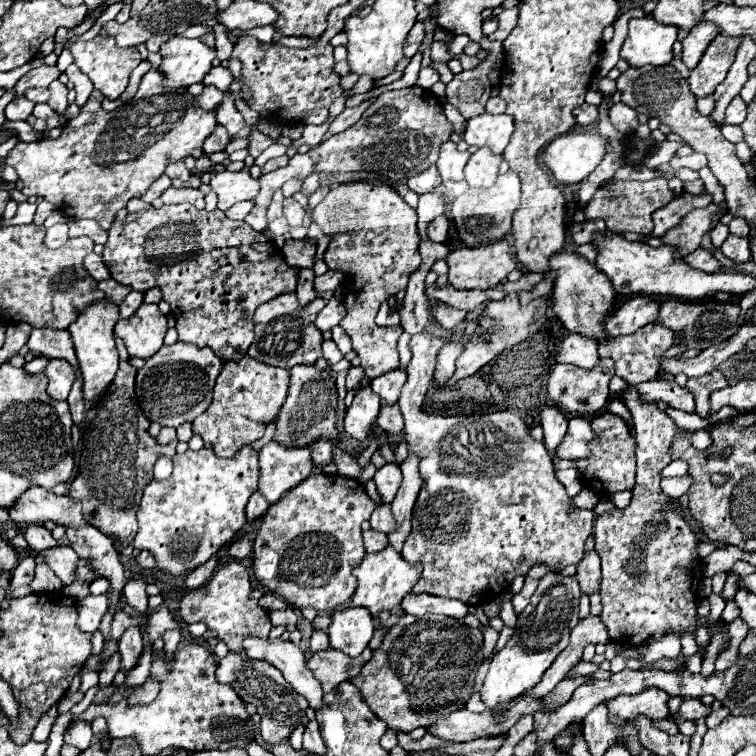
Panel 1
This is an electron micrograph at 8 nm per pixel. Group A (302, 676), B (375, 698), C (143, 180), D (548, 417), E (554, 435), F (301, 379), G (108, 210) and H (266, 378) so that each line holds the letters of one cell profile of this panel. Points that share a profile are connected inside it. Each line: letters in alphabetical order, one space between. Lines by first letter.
A
B
C G
D E
F
H

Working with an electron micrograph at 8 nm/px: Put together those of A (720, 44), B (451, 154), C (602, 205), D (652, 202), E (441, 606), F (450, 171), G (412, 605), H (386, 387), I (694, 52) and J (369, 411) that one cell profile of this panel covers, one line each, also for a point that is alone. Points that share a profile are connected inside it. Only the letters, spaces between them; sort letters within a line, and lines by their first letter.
A
B F
C D
E G
H
I
J

